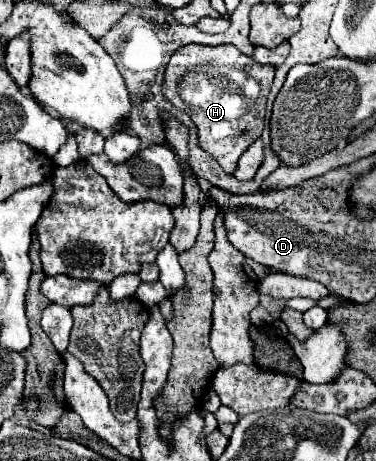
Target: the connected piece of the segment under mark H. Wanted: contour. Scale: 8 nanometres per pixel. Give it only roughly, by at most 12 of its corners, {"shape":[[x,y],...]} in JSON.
{"shape":[[235,46],[171,56],[163,94],[227,174],[261,136],[275,66]]}

